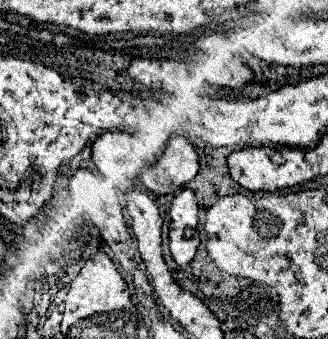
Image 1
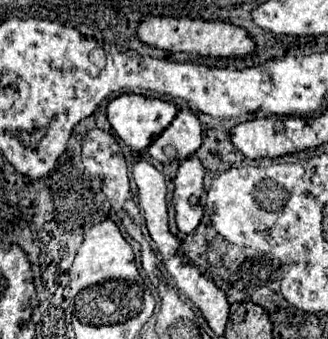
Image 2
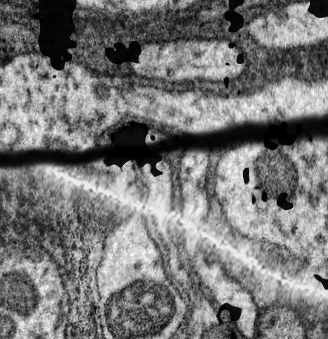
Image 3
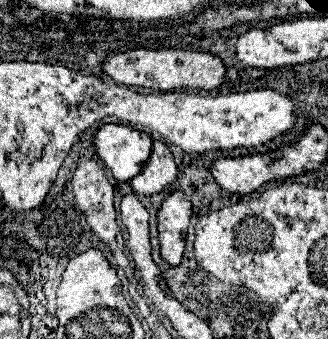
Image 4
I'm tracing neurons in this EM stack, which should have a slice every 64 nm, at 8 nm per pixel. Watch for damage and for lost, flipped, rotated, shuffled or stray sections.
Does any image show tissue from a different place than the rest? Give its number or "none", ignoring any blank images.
none

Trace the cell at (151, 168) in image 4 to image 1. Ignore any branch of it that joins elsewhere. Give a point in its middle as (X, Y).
(174, 171)

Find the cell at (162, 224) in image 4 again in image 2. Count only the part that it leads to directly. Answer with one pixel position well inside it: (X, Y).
(188, 181)

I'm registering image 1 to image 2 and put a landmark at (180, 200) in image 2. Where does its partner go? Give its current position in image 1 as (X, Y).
(172, 229)

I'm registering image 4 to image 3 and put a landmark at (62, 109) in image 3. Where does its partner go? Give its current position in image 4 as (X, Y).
(50, 107)

